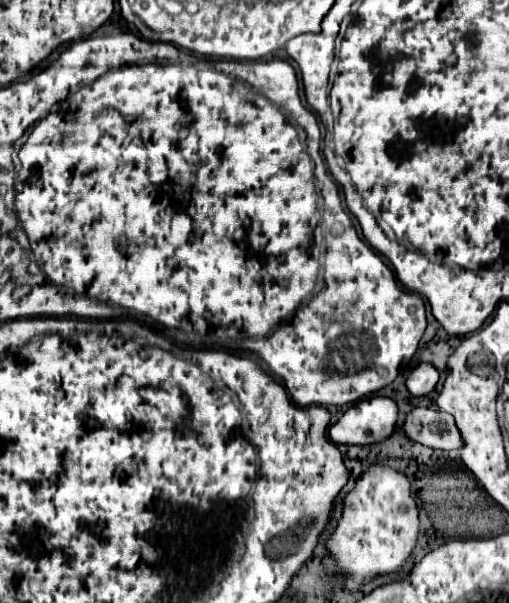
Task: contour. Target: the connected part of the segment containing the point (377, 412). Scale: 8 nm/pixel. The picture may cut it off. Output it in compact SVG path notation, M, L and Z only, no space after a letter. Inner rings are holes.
M369 397L353 405L335 425L329 429L333 443L369 445L385 441L395 431L397 403L391 397Z

